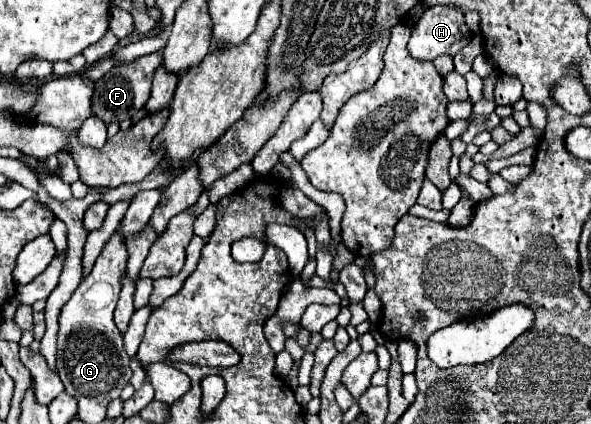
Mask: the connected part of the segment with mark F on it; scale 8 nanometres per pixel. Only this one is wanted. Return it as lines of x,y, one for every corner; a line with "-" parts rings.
161,51
151,53
151,55
143,55
137,61
129,63
129,65
121,65
121,67
113,67
109,73
105,73
97,83
95,83
95,93
91,99
91,107
93,107
93,115
99,117
105,125
113,123
113,121
125,121
129,119
129,115
133,111
143,109
143,105
149,99
149,91
151,91
151,79
155,69
161,65

